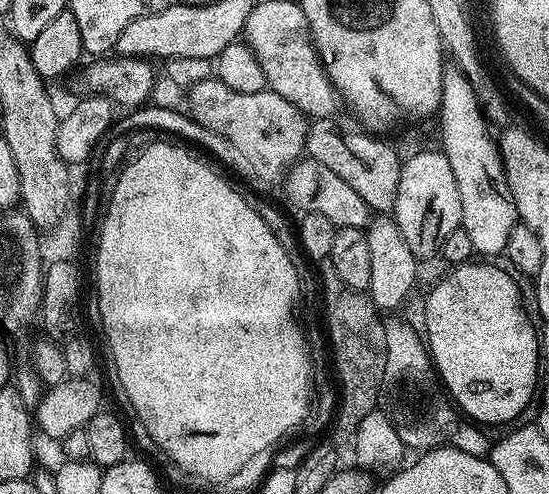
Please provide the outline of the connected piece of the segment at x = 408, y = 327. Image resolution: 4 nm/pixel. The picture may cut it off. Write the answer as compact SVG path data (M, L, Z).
M389 316L384 319L387 336L387 368L383 372L378 407L389 418L406 449L424 452L453 446L476 458L486 457L491 440L476 423L465 418L446 394L429 357L423 334L409 322Z

